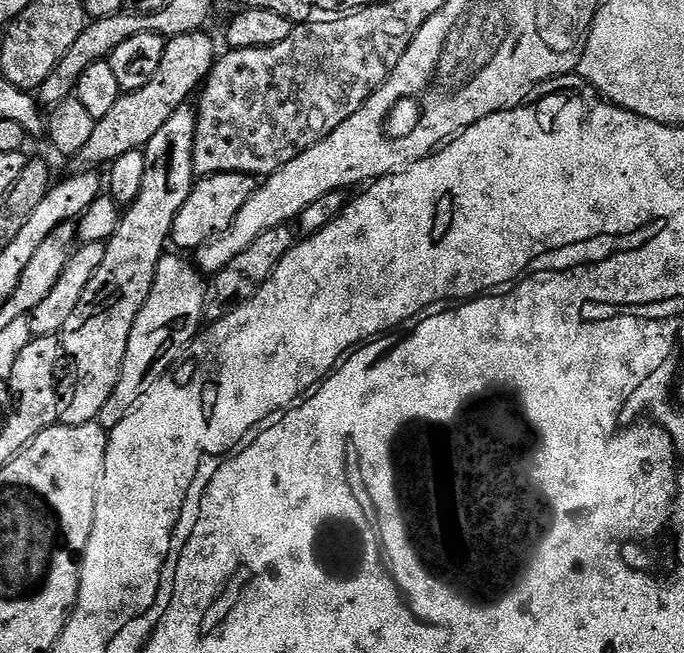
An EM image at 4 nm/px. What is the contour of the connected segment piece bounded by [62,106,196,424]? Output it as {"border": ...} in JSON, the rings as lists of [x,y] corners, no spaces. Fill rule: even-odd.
{"border":[[[185,106],[174,110],[170,118],[150,138],[148,145],[142,149],[146,158],[146,174],[142,174],[142,190],[138,198],[121,215],[118,230],[104,244],[102,266],[90,278],[90,286],[86,286],[86,294],[82,294],[82,302],[78,302],[78,310],[70,314],[62,333],[62,352],[72,359],[76,367],[76,389],[72,392],[72,401],[62,408],[62,420],[66,424],[90,424],[99,421],[102,406],[106,406],[106,398],[114,394],[114,386],[118,386],[118,374],[122,370],[122,358],[126,358],[126,342],[130,338],[130,330],[134,330],[134,322],[150,294],[154,284],[154,274],[158,262],[166,254],[164,247],[169,247],[174,218],[178,210],[182,210],[182,202],[192,192],[196,171],[194,170],[194,138],[196,137],[196,108]]]}

